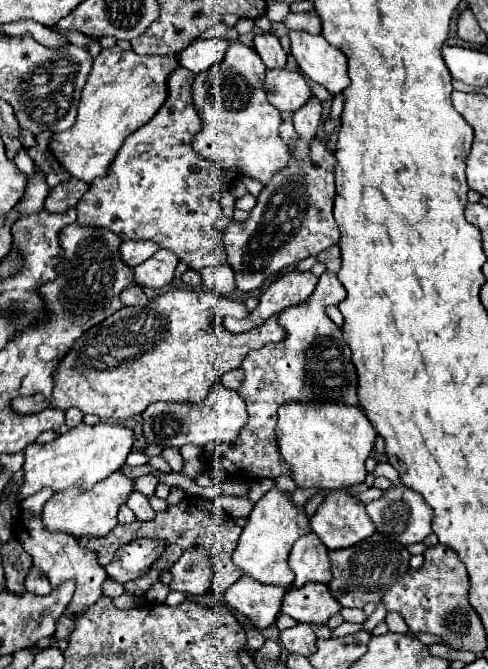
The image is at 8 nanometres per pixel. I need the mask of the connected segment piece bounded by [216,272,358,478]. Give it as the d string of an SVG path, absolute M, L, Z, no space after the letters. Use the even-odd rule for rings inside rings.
M324 272L312 298L304 304L286 308L280 314L280 326L286 330L286 338L282 342L270 342L260 350L248 354L242 362L246 378L238 388L238 394L244 398L248 406L248 424L242 434L230 442L220 444L216 452L220 452L222 468L240 478L250 464L250 452L254 452L254 478L276 478L290 476L290 466L282 462L282 456L276 446L276 410L280 404L288 400L320 400L320 402L344 402L358 404L358 376L350 358L350 348L342 336L342 330L326 316L326 304L338 304L346 298L346 290L332 272Z

